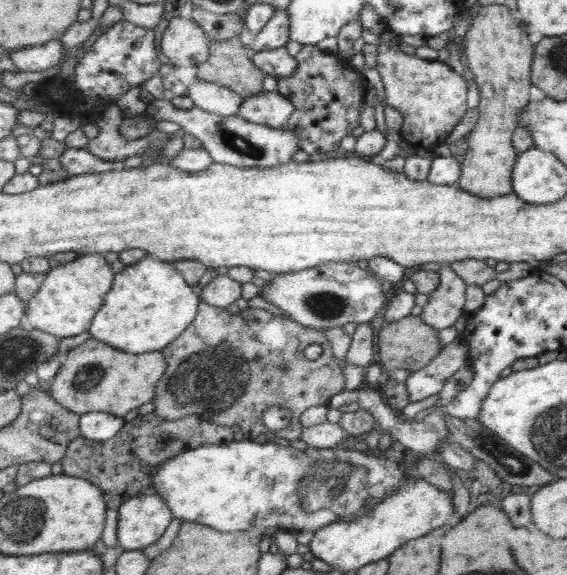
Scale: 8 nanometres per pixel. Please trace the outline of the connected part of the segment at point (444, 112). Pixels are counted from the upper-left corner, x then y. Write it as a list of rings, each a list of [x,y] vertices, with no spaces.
[[[390,30],[379,34],[381,44],[378,45],[375,68],[385,88],[386,105],[389,104],[403,116],[403,123],[399,128],[401,140],[415,151],[424,148],[433,152],[437,146],[444,144],[448,135],[468,112],[468,85],[464,77],[444,61],[444,57],[440,60],[419,58],[415,52],[408,52],[402,42],[400,45],[393,43],[391,40],[395,36],[397,34]]]

